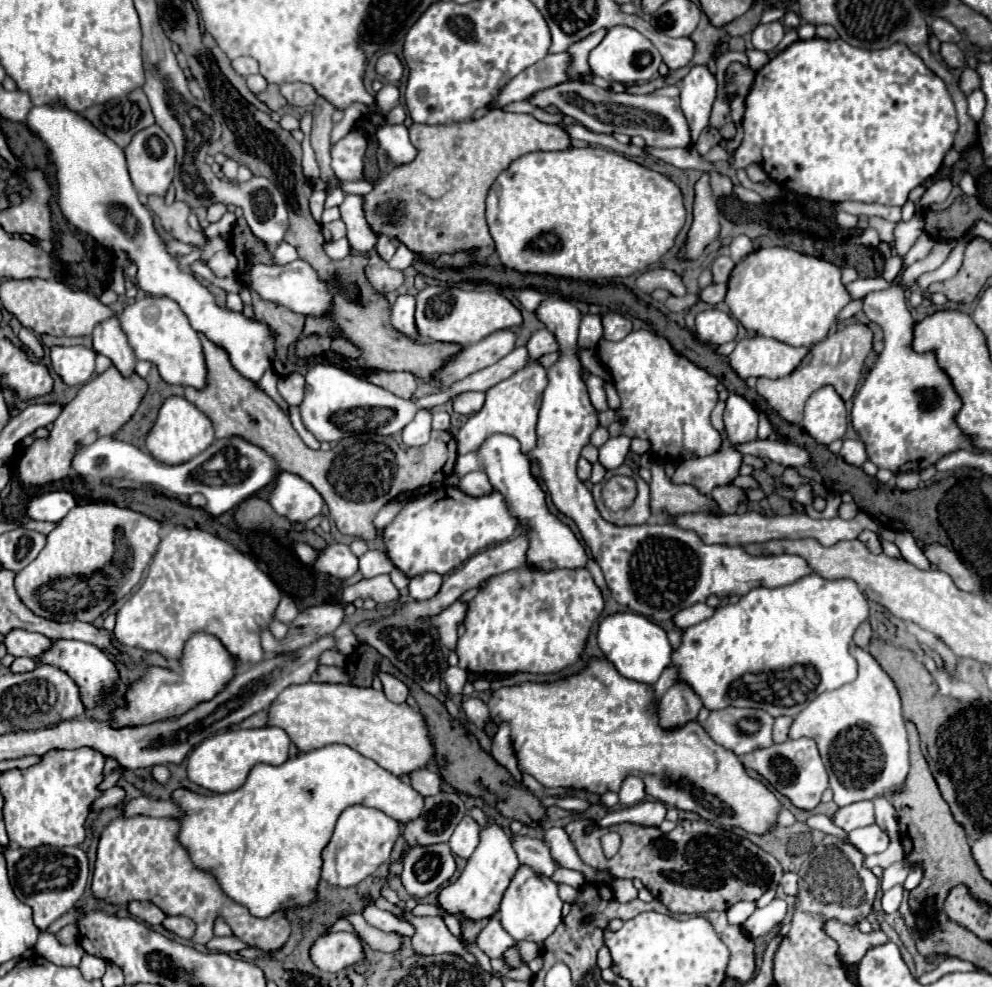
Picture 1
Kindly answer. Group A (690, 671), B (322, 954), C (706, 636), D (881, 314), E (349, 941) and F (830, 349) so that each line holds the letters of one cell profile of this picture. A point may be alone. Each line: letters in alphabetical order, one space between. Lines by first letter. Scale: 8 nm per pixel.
A C
B E
D
F

